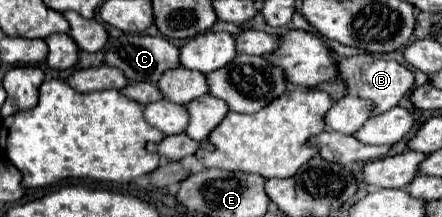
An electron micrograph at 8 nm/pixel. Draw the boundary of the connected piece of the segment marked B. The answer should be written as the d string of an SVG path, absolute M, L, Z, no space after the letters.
M361 52L357 56L345 56L337 62L337 66L339 66L339 78L345 82L347 92L373 102L373 106L375 106L373 116L379 116L381 112L397 106L397 102L409 92L409 88L413 86L413 80L415 80L413 72L407 66L397 64L395 60L379 58L369 52Z

